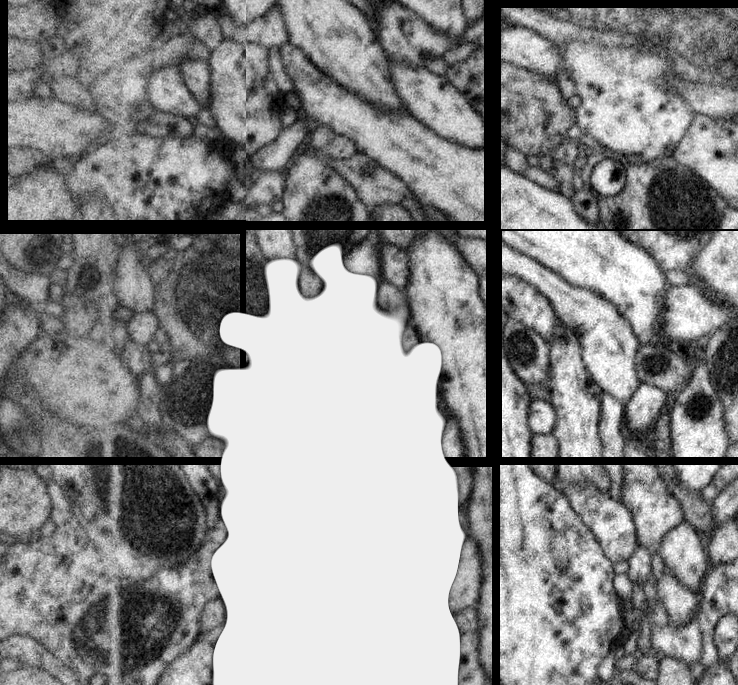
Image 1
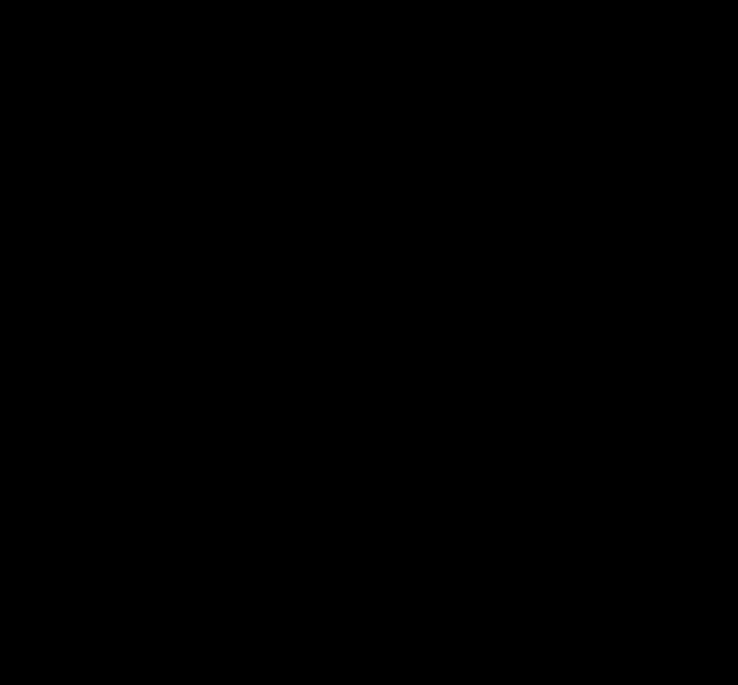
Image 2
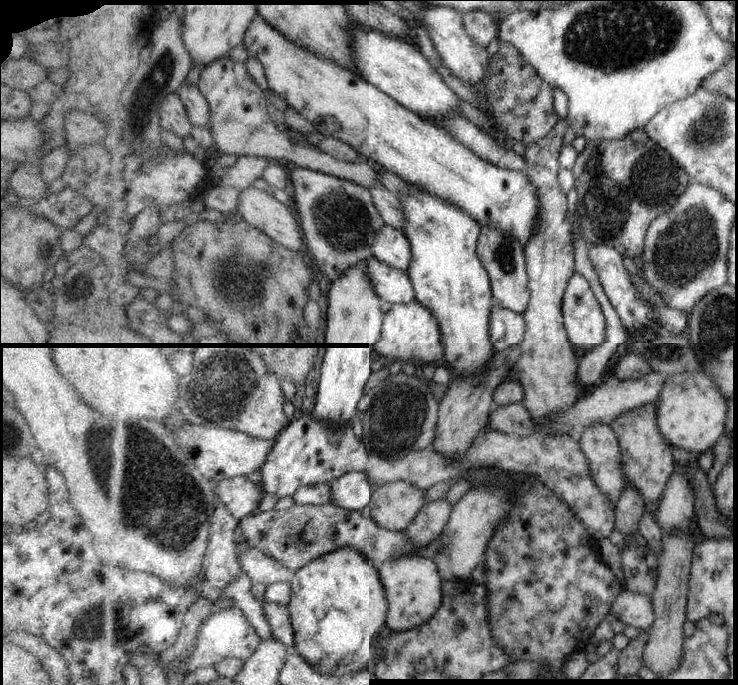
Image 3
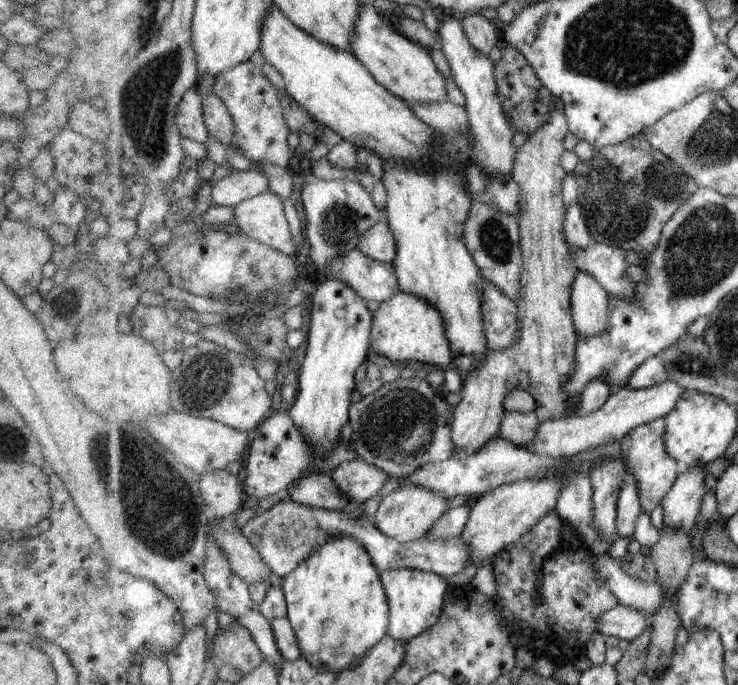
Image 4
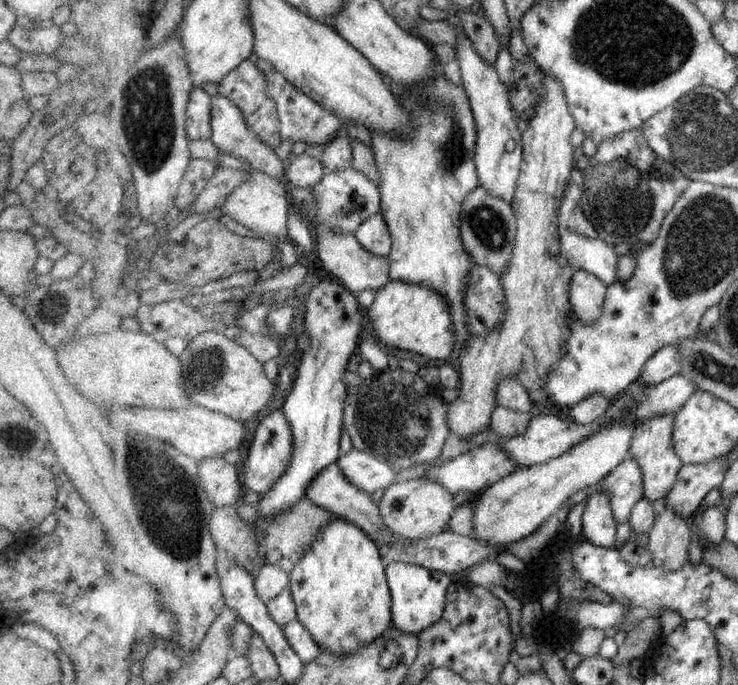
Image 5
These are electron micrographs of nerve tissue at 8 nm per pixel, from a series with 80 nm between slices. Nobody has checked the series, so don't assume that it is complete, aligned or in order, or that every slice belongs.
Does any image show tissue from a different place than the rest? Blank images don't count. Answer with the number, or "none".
none

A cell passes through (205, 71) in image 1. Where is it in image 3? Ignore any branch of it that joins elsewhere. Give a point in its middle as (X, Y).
(200, 112)

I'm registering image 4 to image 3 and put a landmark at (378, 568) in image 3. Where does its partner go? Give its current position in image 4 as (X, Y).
(382, 583)

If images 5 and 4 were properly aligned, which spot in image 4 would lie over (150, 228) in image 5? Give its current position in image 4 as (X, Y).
(155, 229)

